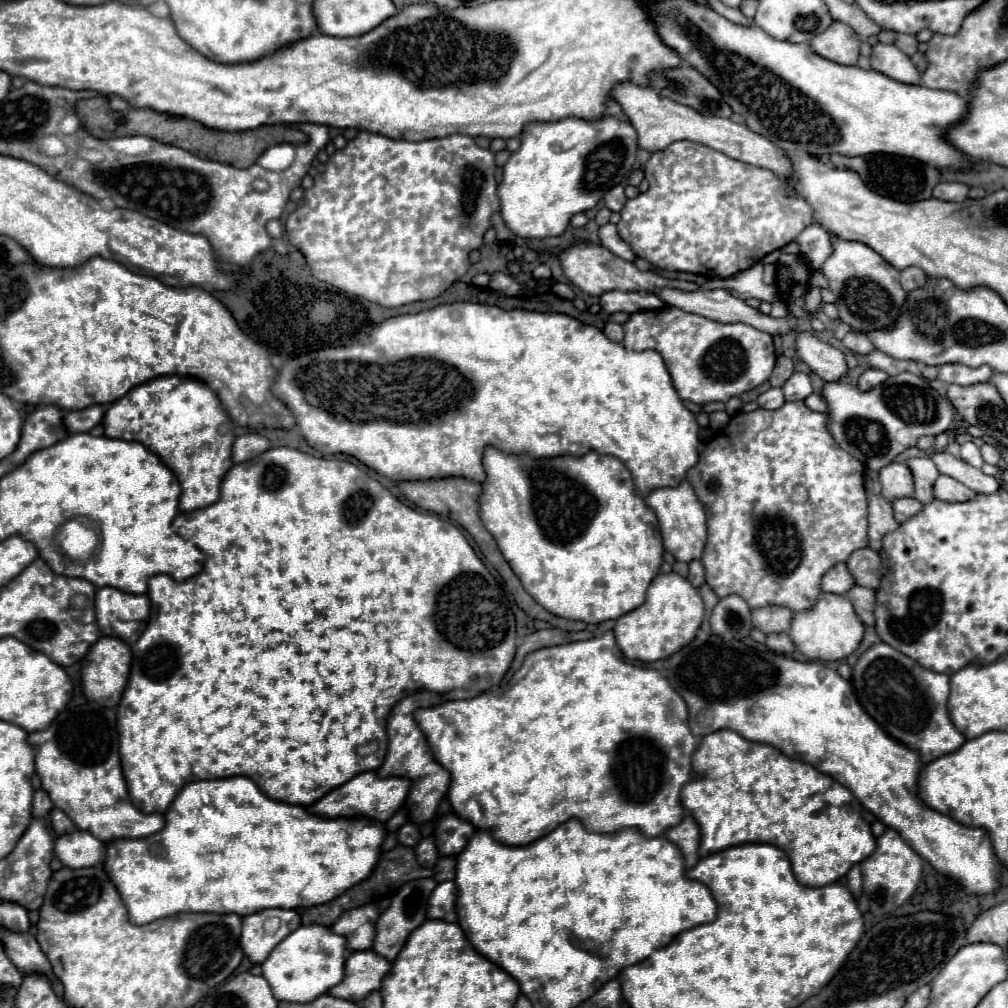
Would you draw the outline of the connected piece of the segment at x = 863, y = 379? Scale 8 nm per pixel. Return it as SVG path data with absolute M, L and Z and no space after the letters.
M867 369L867 371L859 377L857 387L859 387L861 391L871 391L871 389L875 389L875 385L881 385L887 377L889 377L889 375L887 375L885 371L879 371L879 369Z

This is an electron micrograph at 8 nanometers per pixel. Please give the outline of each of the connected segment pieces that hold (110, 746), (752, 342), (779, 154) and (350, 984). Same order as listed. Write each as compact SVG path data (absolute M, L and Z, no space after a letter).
M93 703L69 707L69 711L61 711L47 729L29 733L27 741L37 747L35 771L41 779L41 787L51 797L53 805L79 829L99 837L99 841L111 841L121 837L147 837L163 827L165 817L161 813L139 813L129 801L121 773L113 709Z
M677 307L657 311L635 311L623 325L623 345L631 351L653 349L661 353L673 385L683 401L707 405L713 401L729 401L745 391L769 381L775 367L775 347L769 333L757 331L745 323L719 323L707 317L687 313Z
M621 83L613 89L613 99L623 107L627 117L631 119L631 125L635 125L635 131L639 133L639 147L647 149L651 153L661 151L669 147L673 141L695 141L701 145L707 145L715 151L721 151L729 155L731 159L769 169L781 177L791 173L791 161L783 149L777 149L767 141L765 137L759 137L757 133L751 133L747 125L733 123L725 117L703 117L701 113L695 113L695 109L687 109L687 105L679 105L677 101L671 101L669 97L659 95L653 87L639 87L633 83Z
M353 951L345 961L345 979L329 989L329 995L339 999L361 1001L373 989L379 989L381 979L389 971L389 961L375 951Z

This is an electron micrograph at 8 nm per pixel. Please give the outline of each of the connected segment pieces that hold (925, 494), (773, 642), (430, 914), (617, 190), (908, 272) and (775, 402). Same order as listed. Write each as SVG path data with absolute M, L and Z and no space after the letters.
M915 457L909 459L909 467L913 471L913 479L915 479L915 499L921 501L923 505L935 501L933 495L933 485L935 485L935 477L939 477L939 469L935 469L935 463L929 457Z
M779 633L779 635L767 635L767 647L775 653L783 653L783 655L789 655L795 651L795 645L791 641L791 637L787 633Z
M445 881L439 883L427 901L427 919L441 919L447 923L455 923L455 883Z
M617 185L617 187L613 187L611 191L605 193L605 205L607 205L607 209L621 211L625 203L627 203L627 197L625 197L625 191L623 191L621 185Z
M907 267L907 269L901 271L901 287L903 287L905 291L919 289L919 287L923 287L923 285L927 285L927 275L925 275L921 269L917 269L917 267Z
M771 387L769 391L765 391L763 395L759 395L757 403L763 407L763 409L779 409L785 399L783 399L783 391L777 389L777 387Z

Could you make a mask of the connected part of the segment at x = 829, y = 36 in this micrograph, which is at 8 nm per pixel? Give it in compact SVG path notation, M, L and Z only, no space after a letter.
M835 21L825 33L811 41L811 49L839 65L857 65L859 59L859 35L845 23Z

